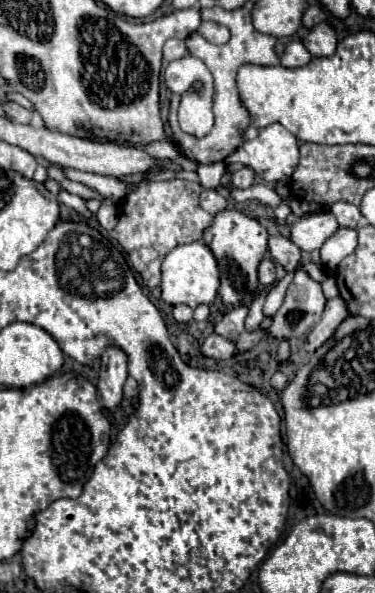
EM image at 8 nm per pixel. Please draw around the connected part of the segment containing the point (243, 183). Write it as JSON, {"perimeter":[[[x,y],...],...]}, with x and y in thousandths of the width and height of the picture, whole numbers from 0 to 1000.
{"perimeter":[[[640,282],[619,292],[619,312],[635,319],[661,319],[677,309],[677,288],[667,282]]]}

